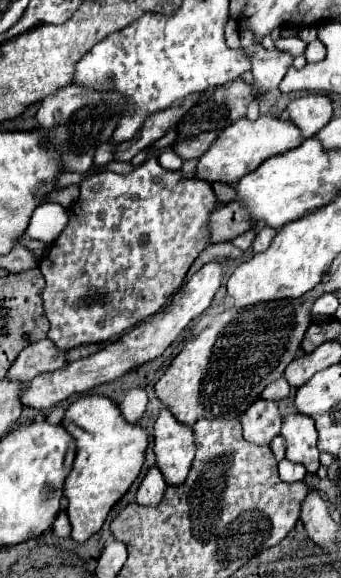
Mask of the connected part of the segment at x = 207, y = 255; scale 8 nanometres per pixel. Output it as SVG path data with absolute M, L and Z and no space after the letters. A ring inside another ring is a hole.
M211 243L211 245L207 245L207 249L201 251L201 255L195 259L193 267L189 269L189 275L193 275L195 271L199 271L205 263L237 259L237 257L241 257L241 255L243 255L243 251L237 249L233 243Z

